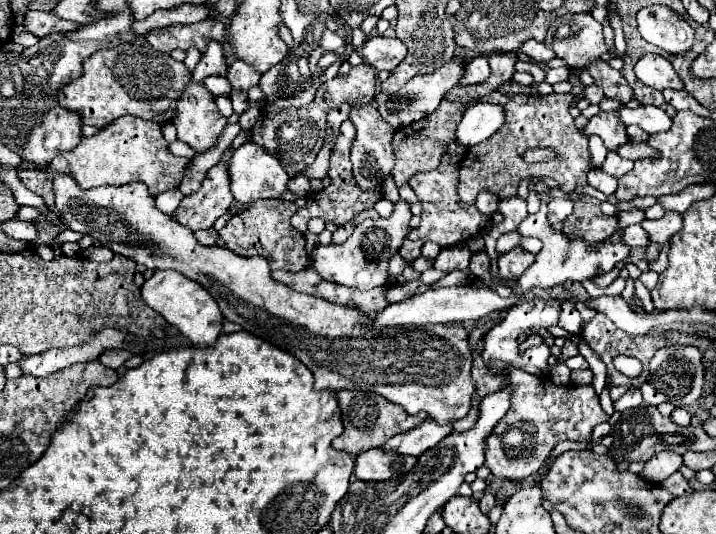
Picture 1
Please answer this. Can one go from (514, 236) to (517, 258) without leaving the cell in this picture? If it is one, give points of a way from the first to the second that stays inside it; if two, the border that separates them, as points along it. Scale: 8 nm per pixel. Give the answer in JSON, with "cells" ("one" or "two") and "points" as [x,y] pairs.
{"cells":"two","points":[[499,256],[519,246]]}

